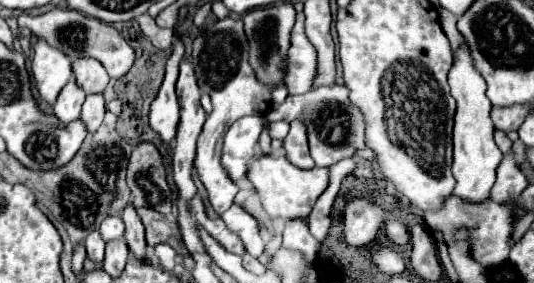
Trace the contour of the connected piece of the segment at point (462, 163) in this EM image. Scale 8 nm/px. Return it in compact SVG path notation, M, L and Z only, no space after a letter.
M462 41L454 51L452 67L448 73L448 85L450 85L452 97L456 99L452 136L452 175L456 179L454 195L460 195L462 199L468 199L468 201L482 201L490 195L490 189L496 181L498 163L502 161L504 155L494 143L494 121L490 117L492 105L486 97L486 81L482 79L482 75L478 75L478 69L470 59L470 49L466 41Z

